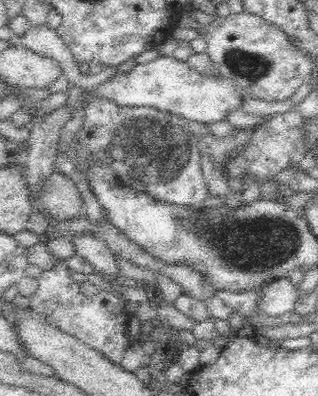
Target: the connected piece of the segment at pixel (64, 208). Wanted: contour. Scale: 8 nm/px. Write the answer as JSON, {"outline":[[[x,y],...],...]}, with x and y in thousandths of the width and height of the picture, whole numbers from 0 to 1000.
{"outline":[[[167,429],[129,492],[97,492],[107,528],[154,535],[176,556],[214,558],[261,543],[264,508],[239,462],[211,442]]]}

